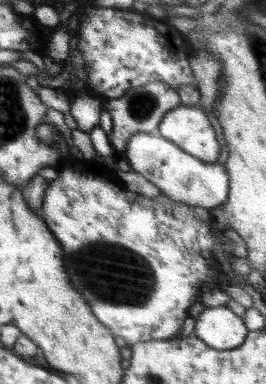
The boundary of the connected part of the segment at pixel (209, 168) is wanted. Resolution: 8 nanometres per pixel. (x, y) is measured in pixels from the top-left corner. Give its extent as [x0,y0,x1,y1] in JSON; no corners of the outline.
[125,130,230,209]

